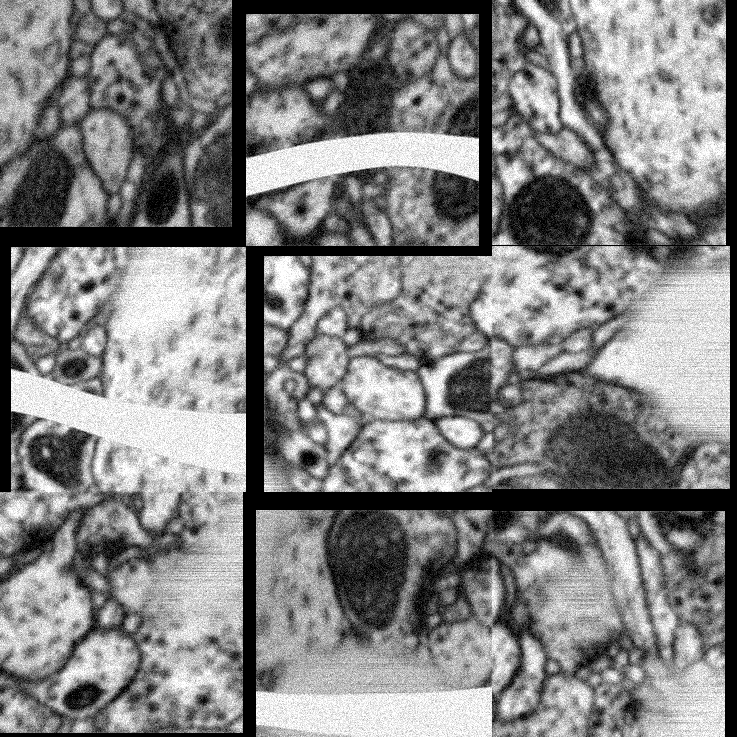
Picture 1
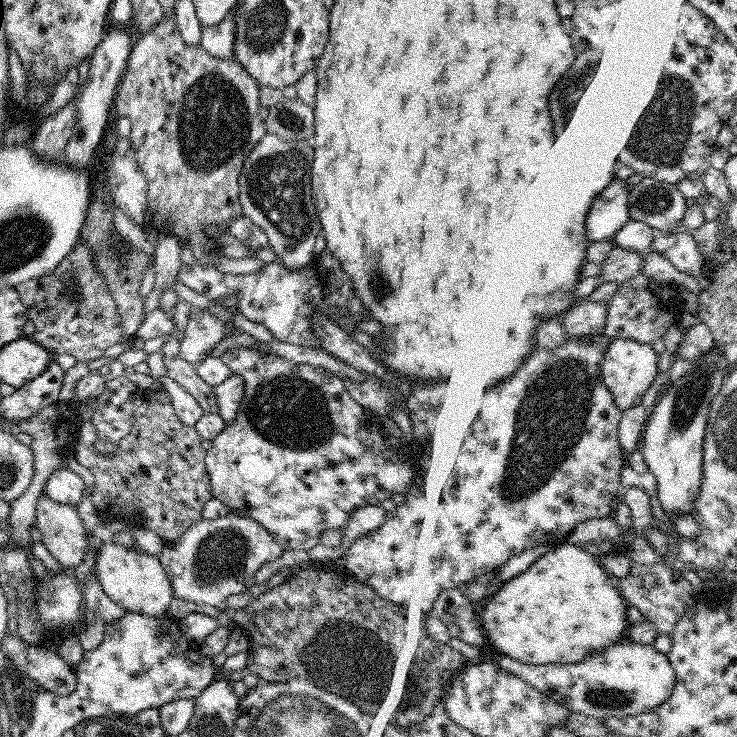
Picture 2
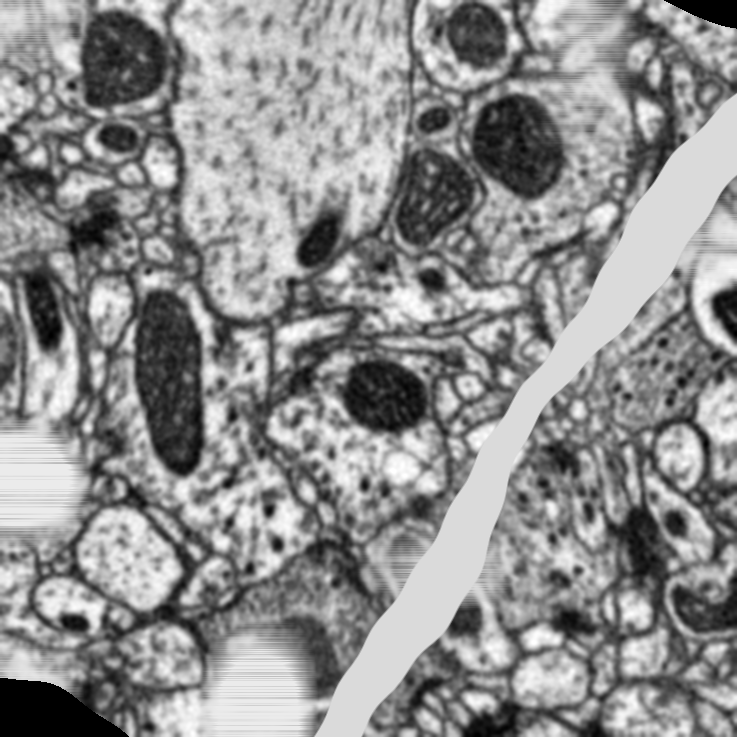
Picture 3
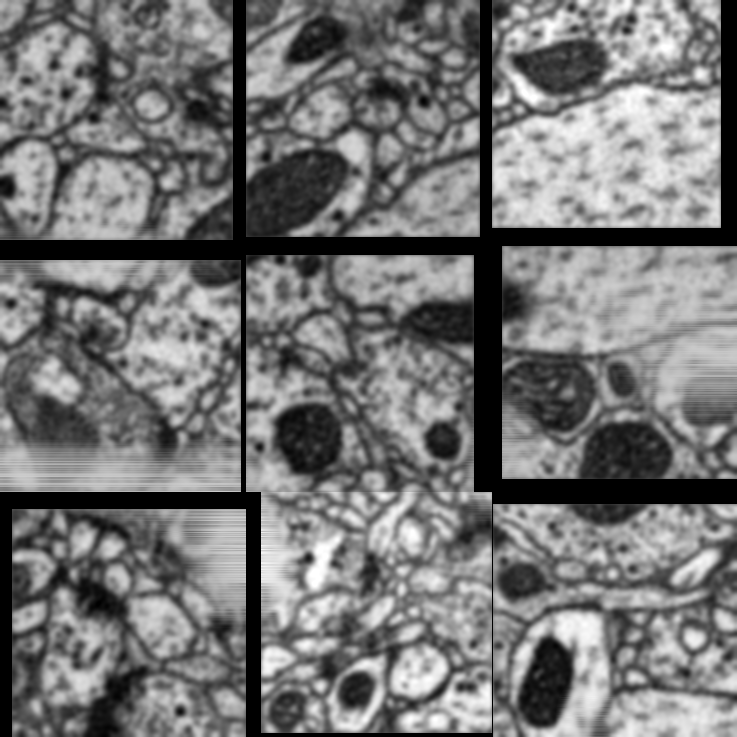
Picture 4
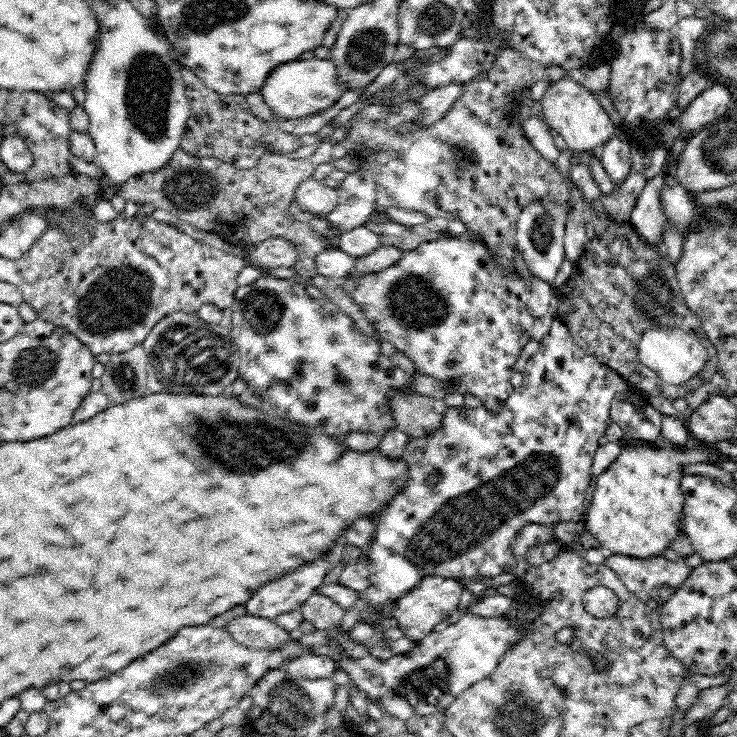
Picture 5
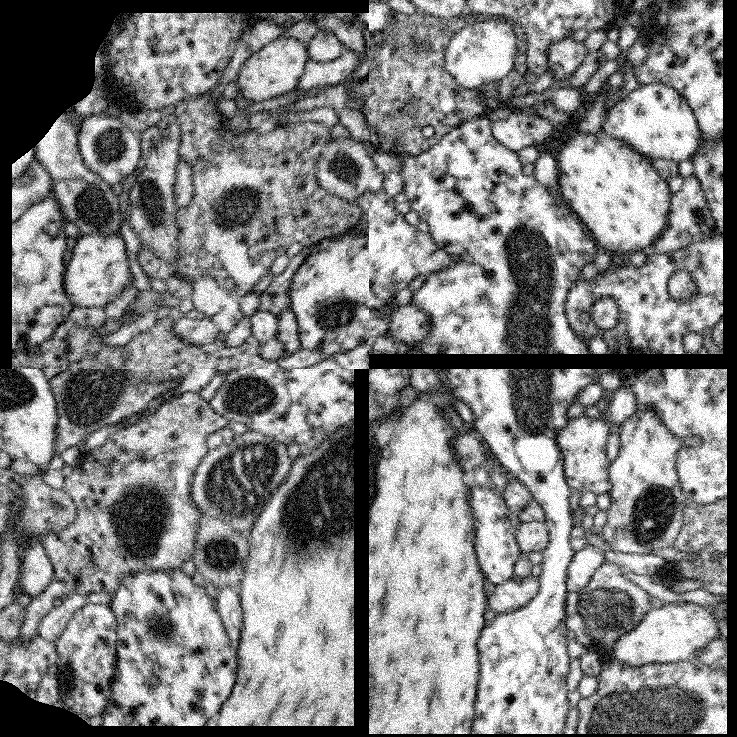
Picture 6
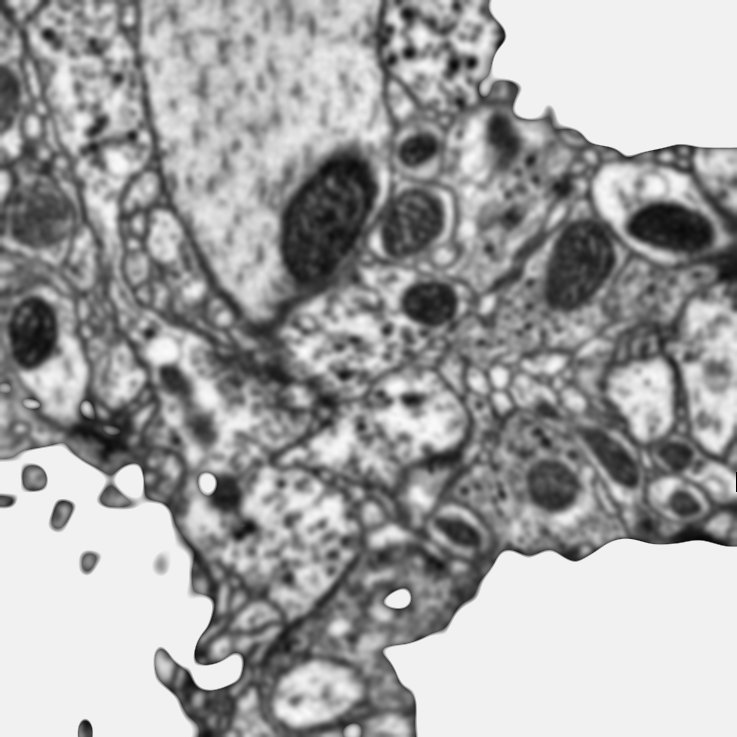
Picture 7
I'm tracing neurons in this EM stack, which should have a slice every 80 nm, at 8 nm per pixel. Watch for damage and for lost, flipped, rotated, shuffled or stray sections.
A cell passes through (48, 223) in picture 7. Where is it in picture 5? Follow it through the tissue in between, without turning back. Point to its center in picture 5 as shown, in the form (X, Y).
(295, 707)

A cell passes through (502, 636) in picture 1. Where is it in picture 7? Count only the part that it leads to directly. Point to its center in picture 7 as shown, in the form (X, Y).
(643, 392)

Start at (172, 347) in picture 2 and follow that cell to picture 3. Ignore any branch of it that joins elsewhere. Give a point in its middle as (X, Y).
(492, 406)

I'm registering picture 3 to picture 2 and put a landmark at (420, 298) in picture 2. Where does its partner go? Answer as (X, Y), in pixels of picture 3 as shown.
(269, 257)

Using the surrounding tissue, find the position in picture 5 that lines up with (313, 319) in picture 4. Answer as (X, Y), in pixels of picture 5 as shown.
(428, 426)

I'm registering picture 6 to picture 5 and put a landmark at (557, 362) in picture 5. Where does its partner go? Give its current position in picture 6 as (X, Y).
(429, 173)

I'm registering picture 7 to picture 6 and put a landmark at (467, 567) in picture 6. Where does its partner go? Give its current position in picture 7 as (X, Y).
(185, 210)

